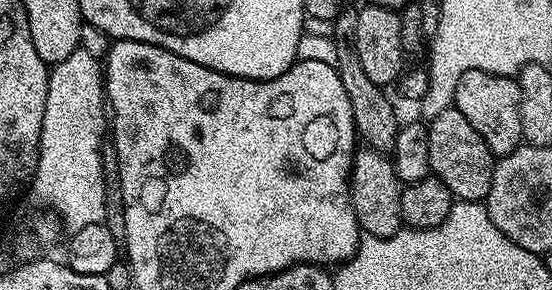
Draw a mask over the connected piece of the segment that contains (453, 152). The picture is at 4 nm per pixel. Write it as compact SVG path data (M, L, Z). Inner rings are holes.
M450 108L439 112L428 123L429 143L431 144L431 164L429 169L432 177L443 180L453 193L454 199L463 202L484 202L491 192L491 176L495 165L495 156L487 148L483 136L475 132L463 112Z

